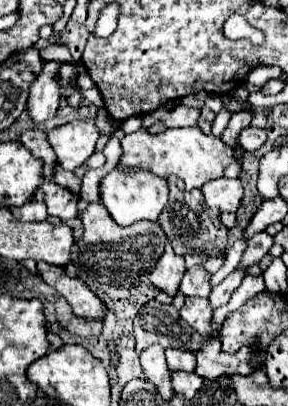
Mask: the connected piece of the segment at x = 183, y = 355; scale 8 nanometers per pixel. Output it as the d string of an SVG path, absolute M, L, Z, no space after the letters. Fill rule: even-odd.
M165 349L165 357L167 357L167 367L171 373L175 373L175 371L191 373L195 369L195 355L189 351Z

